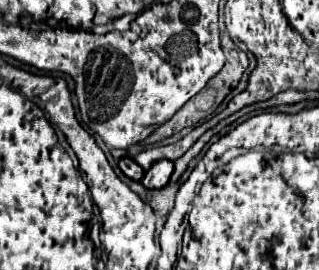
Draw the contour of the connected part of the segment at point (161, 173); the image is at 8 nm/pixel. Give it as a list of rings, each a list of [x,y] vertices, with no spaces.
[[[160,160],[144,174],[142,184],[144,184],[144,188],[164,188],[168,184],[172,172],[174,172],[174,164],[168,160]]]

